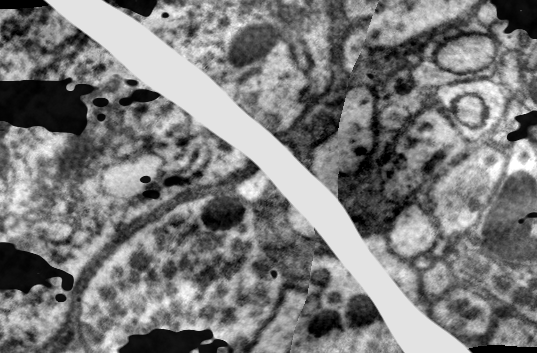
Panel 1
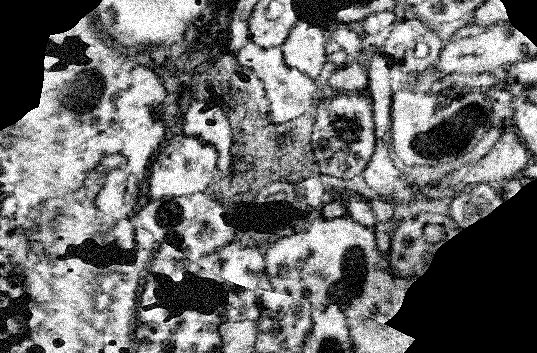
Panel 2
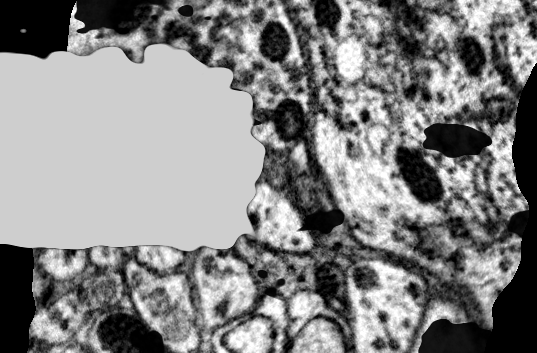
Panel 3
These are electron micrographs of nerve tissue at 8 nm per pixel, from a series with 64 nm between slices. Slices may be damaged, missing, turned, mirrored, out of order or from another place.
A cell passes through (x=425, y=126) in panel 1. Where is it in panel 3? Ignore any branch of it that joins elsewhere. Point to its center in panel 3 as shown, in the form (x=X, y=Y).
(x=226, y=291)

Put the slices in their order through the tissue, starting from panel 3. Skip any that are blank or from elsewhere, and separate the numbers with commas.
3, 1, 2

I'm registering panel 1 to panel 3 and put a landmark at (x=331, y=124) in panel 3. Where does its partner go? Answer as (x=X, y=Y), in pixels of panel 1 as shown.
(x=207, y=170)

